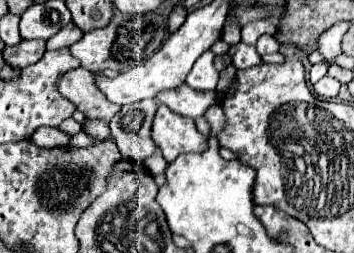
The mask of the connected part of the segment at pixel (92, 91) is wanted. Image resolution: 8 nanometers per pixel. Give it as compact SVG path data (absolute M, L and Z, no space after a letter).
M83 67L69 71L65 79L59 81L59 91L69 97L87 119L109 121L121 107L107 101L107 97L95 85L95 75Z

